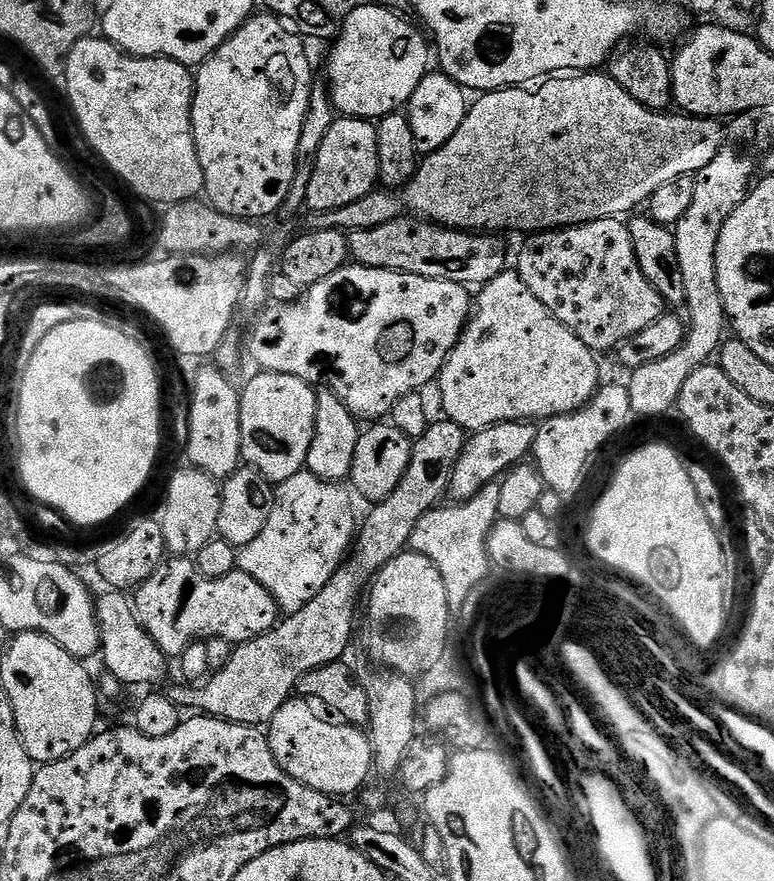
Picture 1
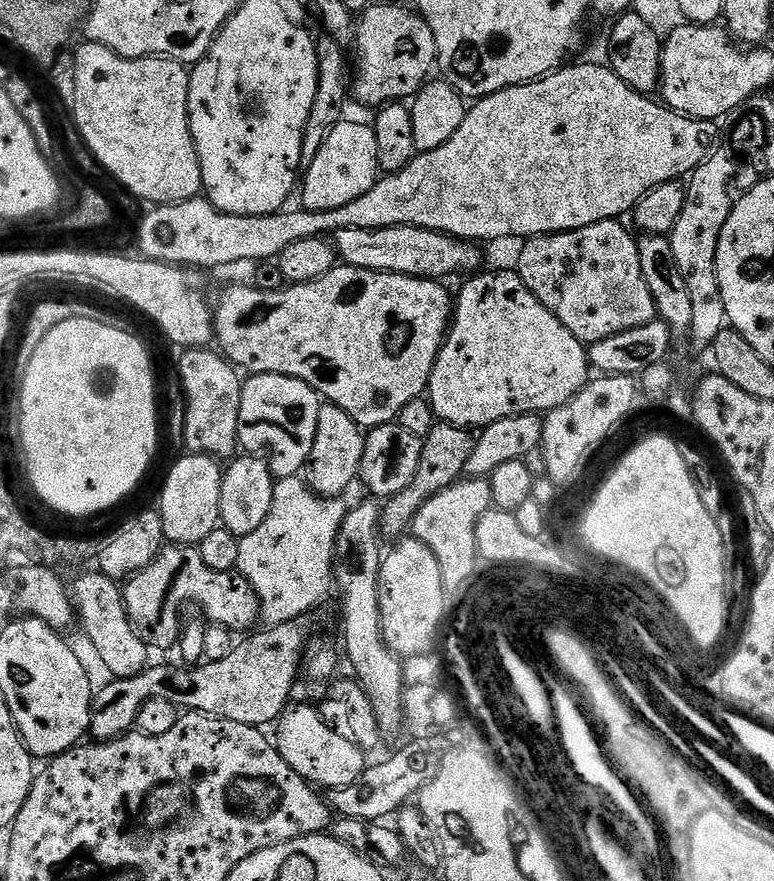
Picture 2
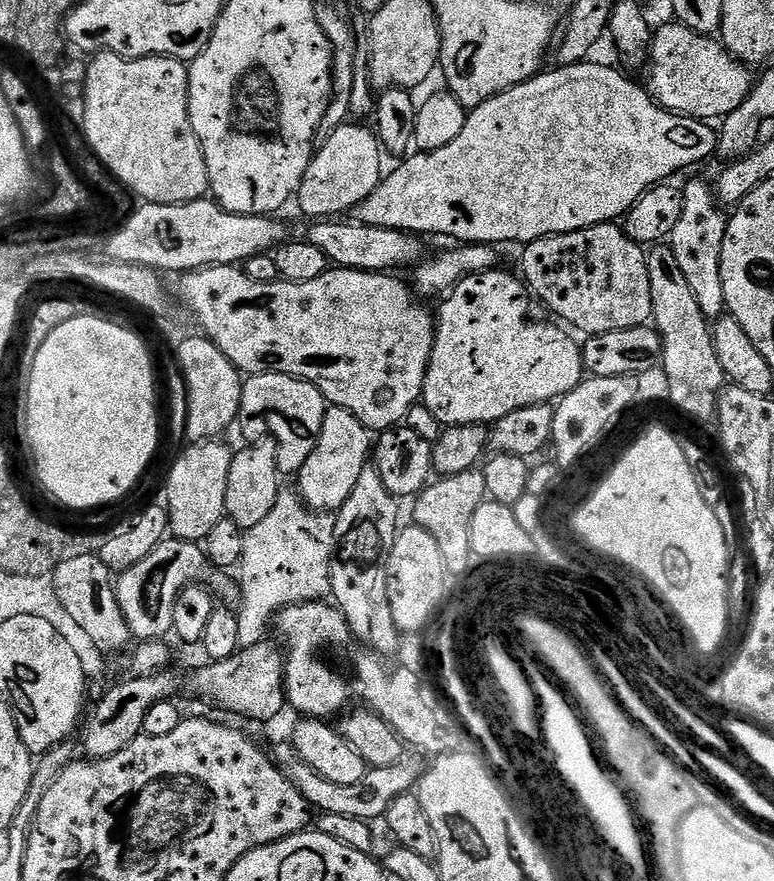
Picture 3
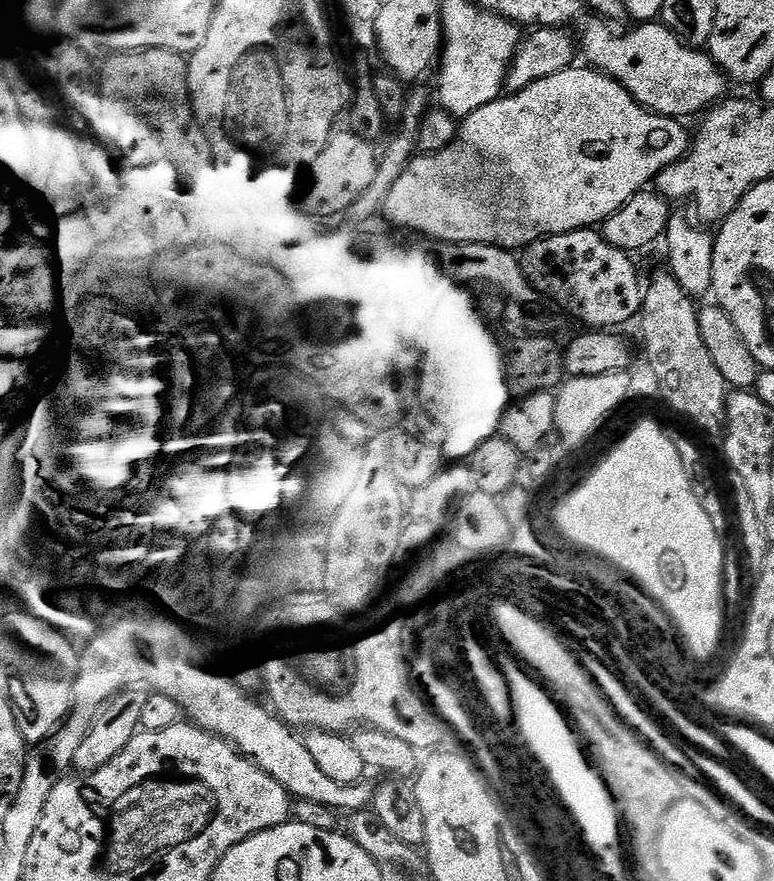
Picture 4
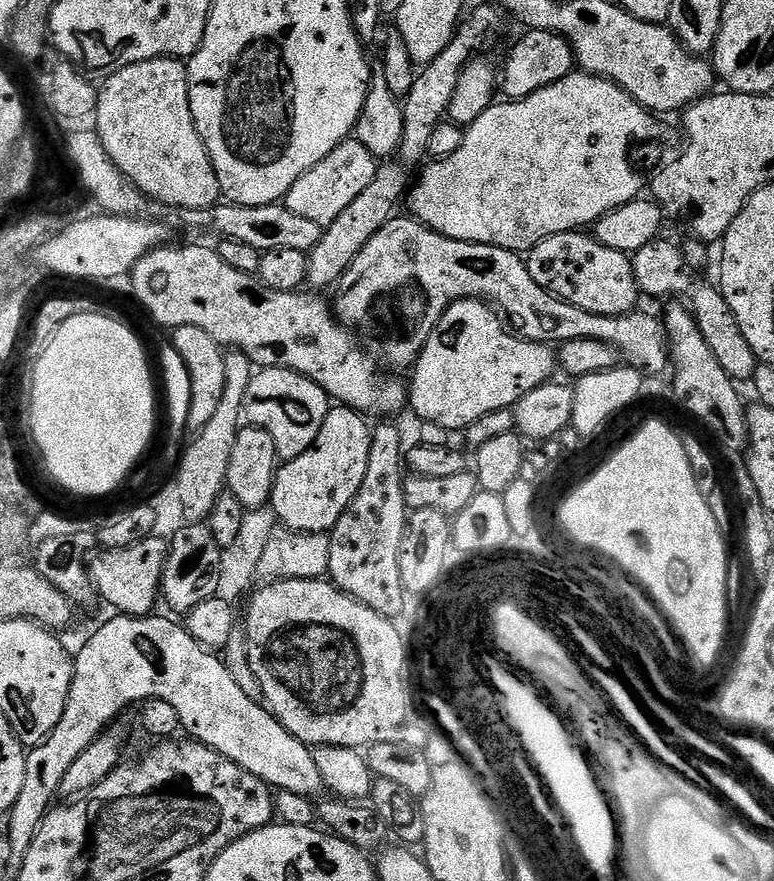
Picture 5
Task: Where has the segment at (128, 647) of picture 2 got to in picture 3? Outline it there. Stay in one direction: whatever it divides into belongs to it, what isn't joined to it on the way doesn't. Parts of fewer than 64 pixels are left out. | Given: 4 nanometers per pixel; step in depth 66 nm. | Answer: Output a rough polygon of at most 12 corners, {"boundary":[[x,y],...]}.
{"boundary":[[74,555],[50,584],[104,654],[134,637],[99,555]]}

